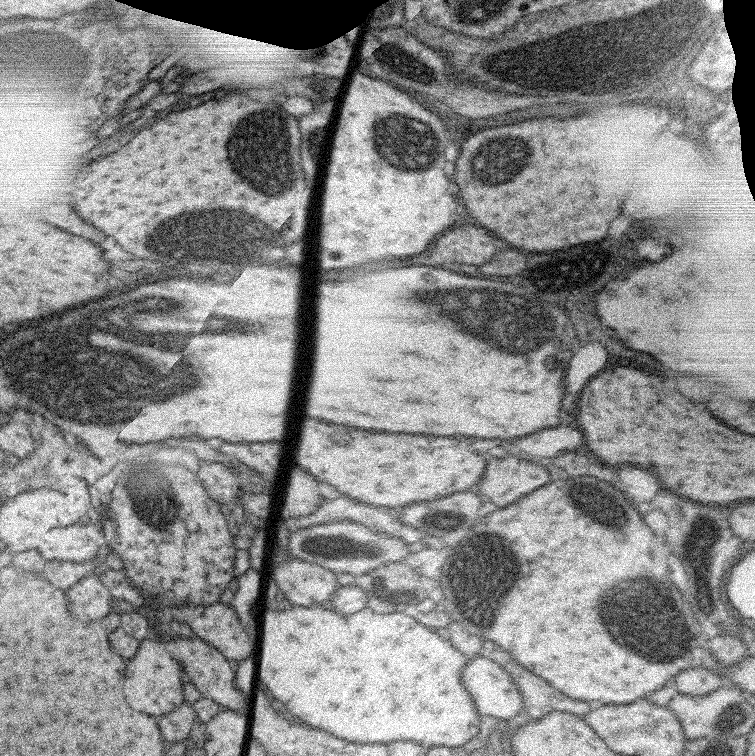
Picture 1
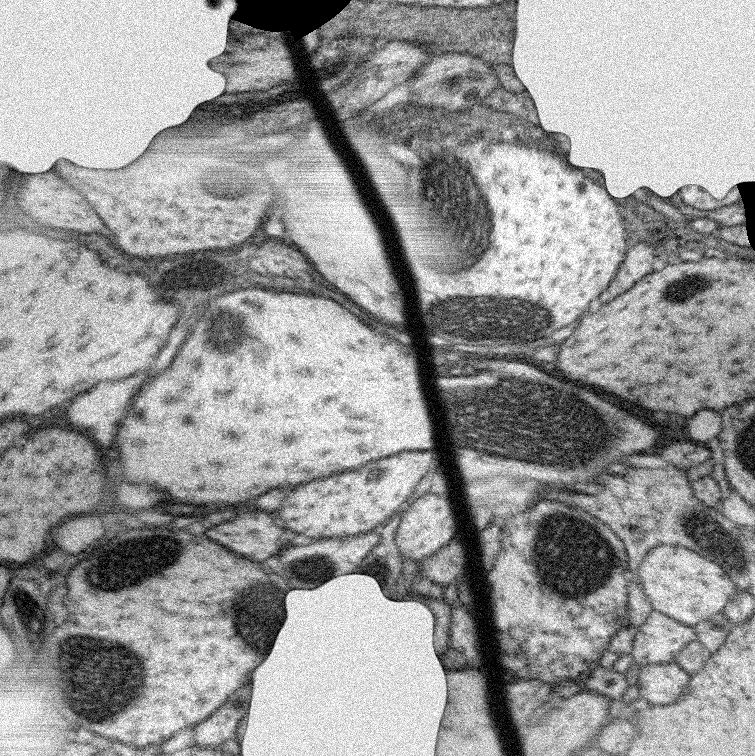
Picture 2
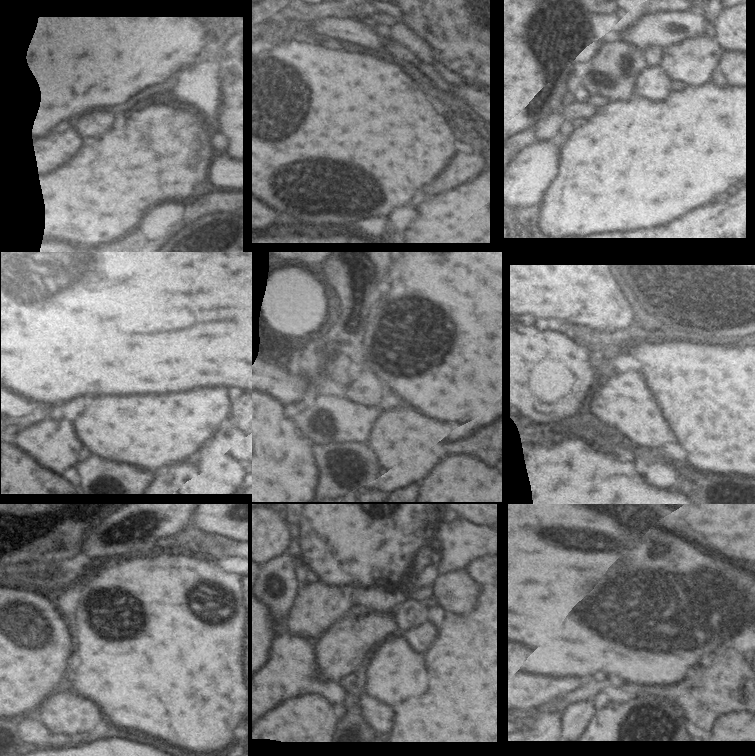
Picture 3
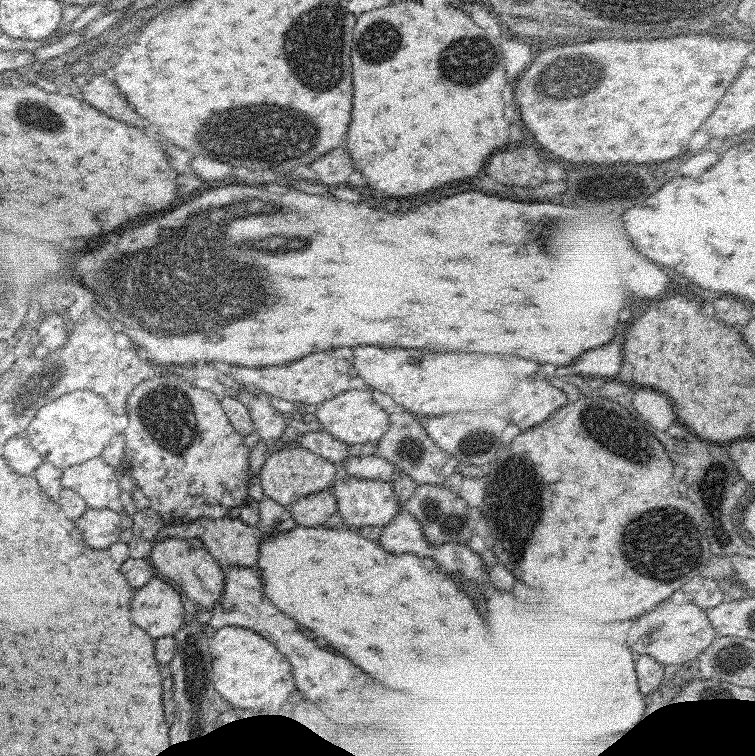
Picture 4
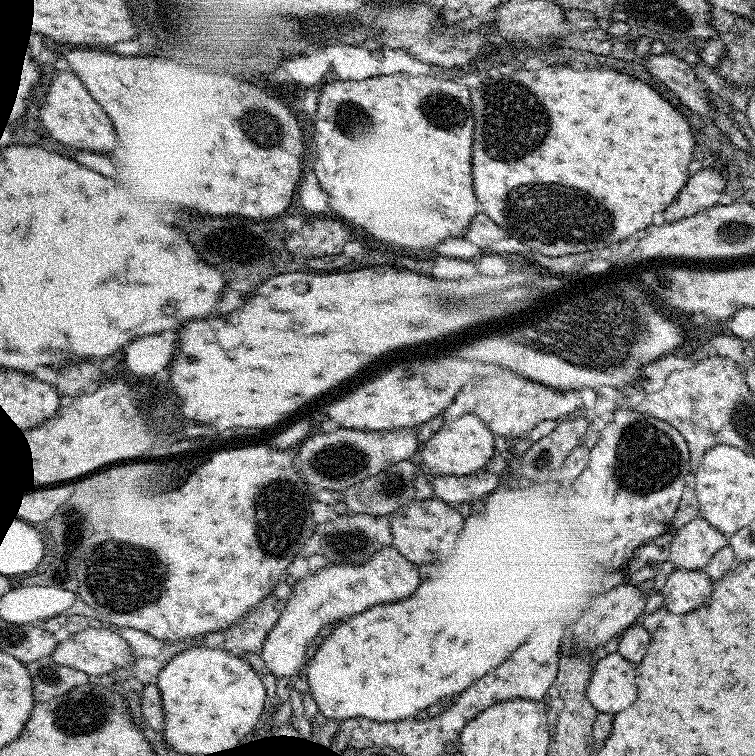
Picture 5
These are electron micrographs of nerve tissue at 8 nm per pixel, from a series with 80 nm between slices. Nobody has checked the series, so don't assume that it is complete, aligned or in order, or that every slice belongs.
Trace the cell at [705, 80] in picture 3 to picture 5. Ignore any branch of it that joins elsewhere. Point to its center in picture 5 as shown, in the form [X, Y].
[422, 532]

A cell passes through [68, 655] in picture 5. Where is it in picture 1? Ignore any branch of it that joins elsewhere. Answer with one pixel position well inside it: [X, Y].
[649, 733]

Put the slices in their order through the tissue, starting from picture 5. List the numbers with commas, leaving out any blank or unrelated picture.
5, 2, 4, 3, 1

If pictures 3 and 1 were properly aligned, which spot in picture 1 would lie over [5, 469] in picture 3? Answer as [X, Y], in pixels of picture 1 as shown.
[550, 503]

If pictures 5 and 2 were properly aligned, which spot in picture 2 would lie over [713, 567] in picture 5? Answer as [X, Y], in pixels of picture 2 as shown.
[687, 656]

